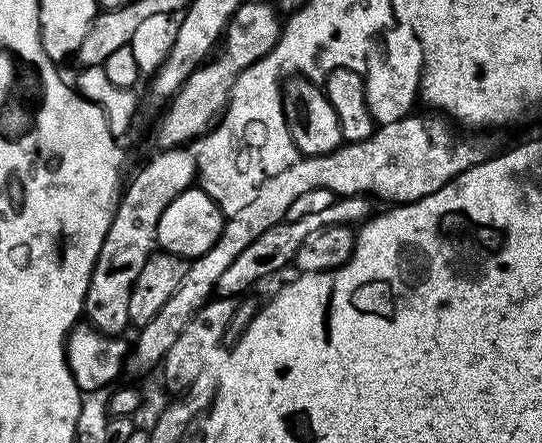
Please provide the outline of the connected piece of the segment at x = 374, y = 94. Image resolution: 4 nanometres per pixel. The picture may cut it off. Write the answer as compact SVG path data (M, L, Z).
M390 29L385 32L386 55L371 58L366 64L366 100L375 124L400 121L405 115L415 110L414 102L420 99L422 86L422 46L409 29Z

